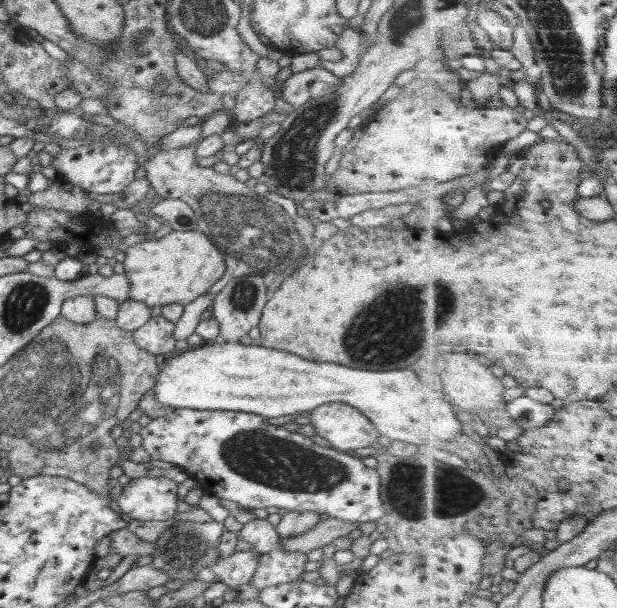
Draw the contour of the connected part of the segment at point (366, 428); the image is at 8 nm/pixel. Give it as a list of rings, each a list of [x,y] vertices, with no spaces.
[[[325,403],[310,411],[317,434],[341,452],[371,447],[380,434],[367,416],[347,403]]]

